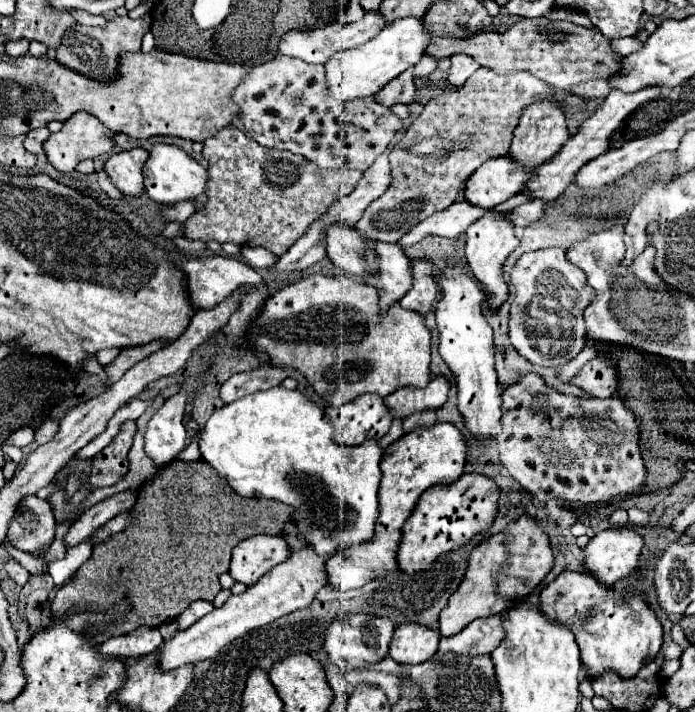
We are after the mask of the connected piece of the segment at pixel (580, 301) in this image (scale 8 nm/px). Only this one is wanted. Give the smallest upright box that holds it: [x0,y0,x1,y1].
[508,247,590,367]

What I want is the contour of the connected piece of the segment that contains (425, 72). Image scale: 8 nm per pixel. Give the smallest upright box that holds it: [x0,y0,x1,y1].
[414,55,438,79]

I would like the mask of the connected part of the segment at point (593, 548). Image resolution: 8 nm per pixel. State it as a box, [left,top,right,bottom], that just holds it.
[584,525,644,585]

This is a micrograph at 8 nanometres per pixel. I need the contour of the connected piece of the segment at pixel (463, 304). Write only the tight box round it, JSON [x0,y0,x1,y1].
[436,267,500,437]

